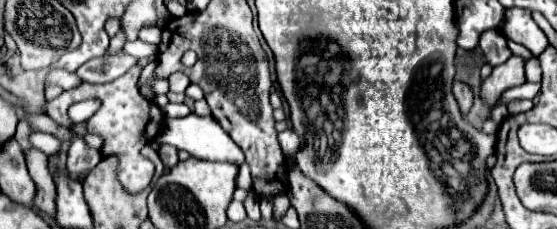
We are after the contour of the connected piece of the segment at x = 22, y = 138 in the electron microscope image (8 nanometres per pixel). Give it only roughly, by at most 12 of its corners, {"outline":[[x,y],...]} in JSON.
{"outline":[[26,122],[18,124],[16,140],[22,150],[32,148],[28,136],[32,134]]}

